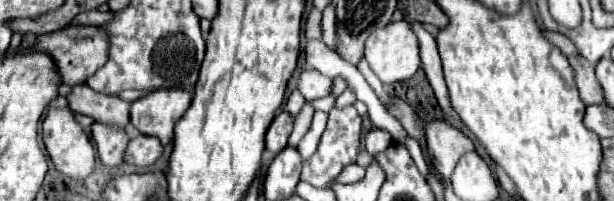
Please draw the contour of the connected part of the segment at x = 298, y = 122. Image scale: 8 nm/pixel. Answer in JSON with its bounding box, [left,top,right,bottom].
[290,102,314,146]

